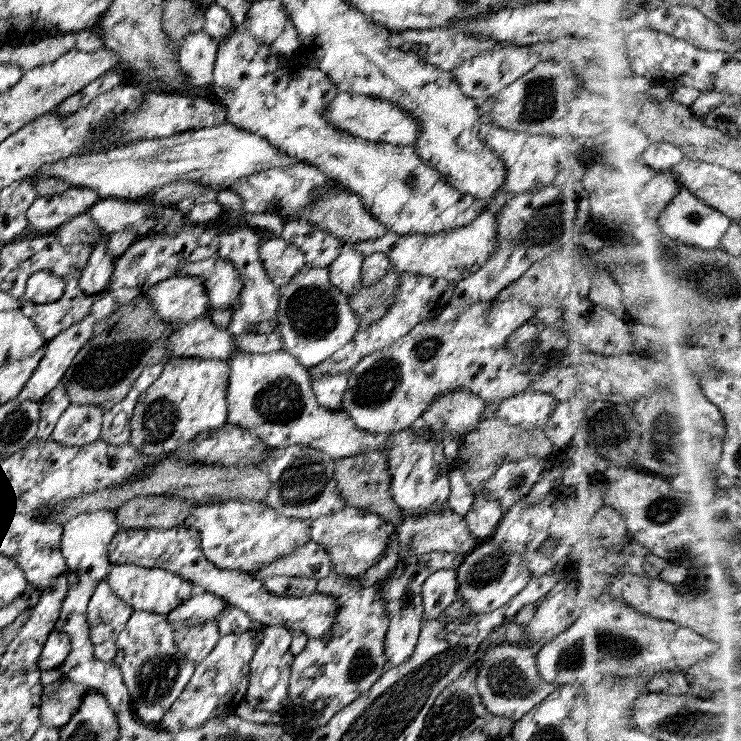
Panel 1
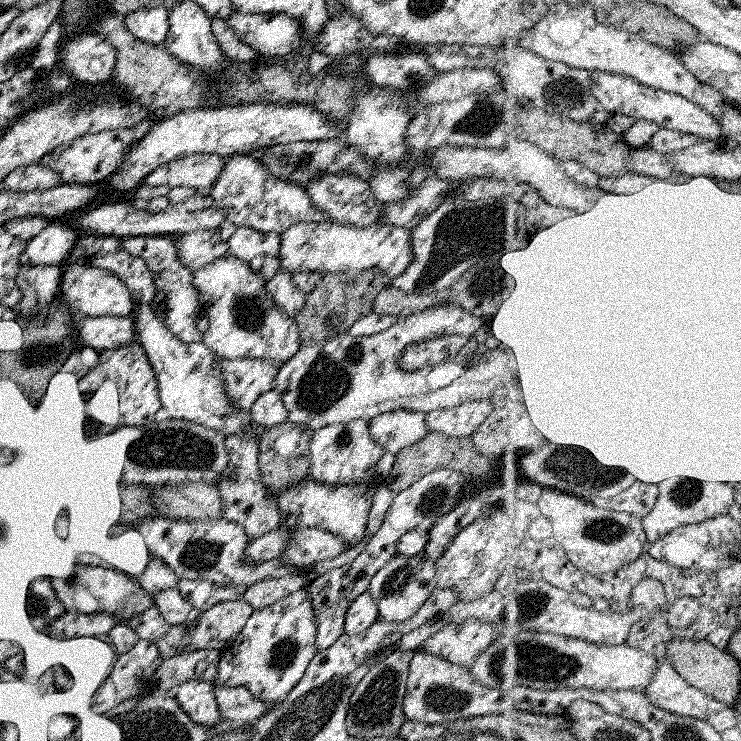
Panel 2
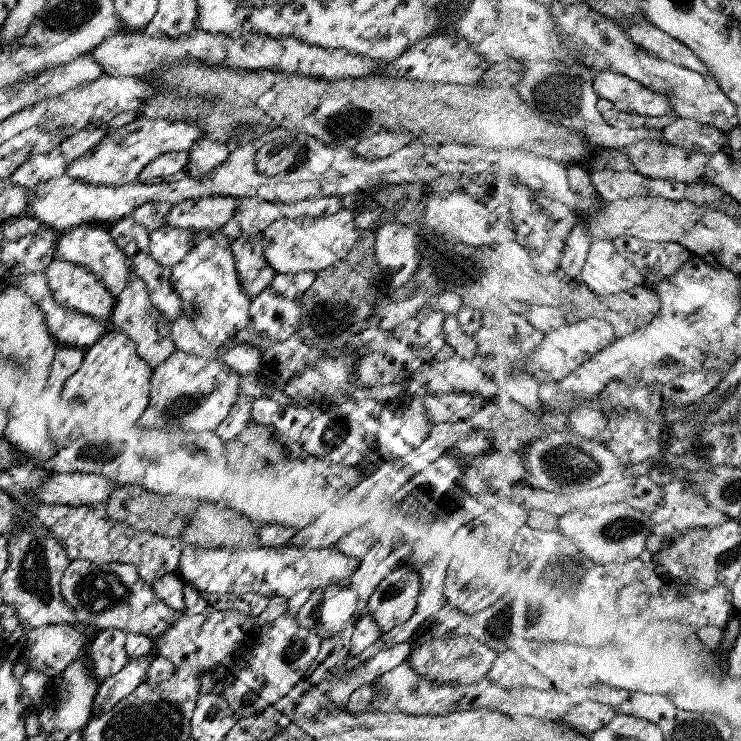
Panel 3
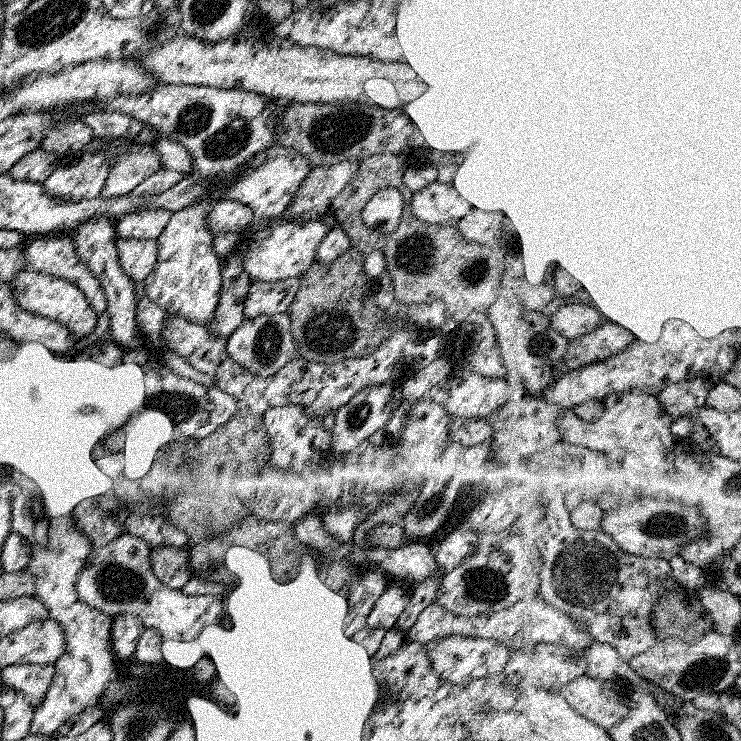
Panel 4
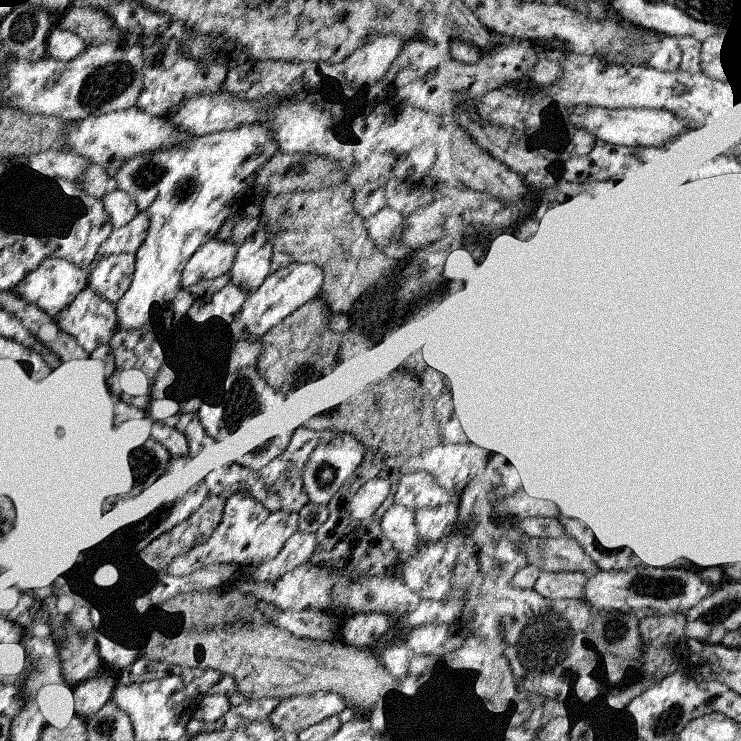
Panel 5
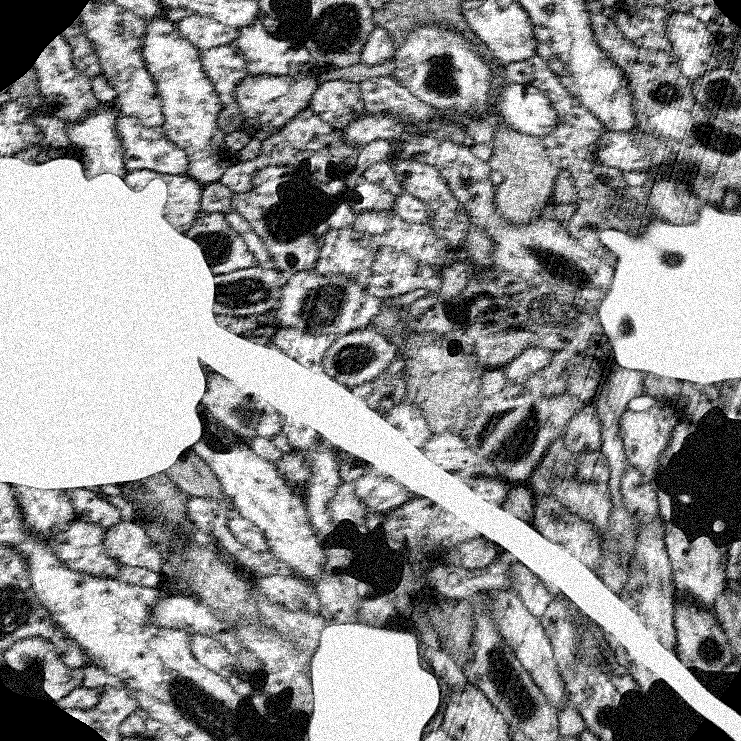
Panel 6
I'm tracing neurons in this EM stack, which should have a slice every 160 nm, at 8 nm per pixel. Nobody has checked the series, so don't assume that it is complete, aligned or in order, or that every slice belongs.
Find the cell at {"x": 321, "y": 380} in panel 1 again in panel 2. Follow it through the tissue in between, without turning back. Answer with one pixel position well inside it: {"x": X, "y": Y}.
{"x": 269, "y": 410}

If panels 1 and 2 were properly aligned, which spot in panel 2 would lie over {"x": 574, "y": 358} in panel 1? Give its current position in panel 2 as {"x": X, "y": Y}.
{"x": 509, "y": 371}

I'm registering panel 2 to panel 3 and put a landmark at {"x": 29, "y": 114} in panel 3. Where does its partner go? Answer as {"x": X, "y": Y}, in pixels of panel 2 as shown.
{"x": 36, "y": 117}

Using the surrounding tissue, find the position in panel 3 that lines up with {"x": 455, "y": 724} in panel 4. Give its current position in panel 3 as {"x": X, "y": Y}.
{"x": 445, "y": 732}

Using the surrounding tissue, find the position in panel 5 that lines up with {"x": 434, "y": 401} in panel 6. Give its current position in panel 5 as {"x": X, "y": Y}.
{"x": 406, "y": 432}

